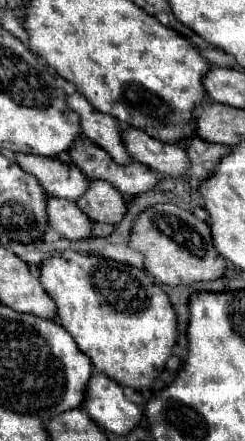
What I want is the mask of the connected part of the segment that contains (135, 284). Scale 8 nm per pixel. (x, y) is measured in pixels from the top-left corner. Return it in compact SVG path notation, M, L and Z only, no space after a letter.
M61 251L51 259L45 259L39 269L43 289L57 303L59 323L71 333L77 347L93 361L93 367L123 387L137 391L151 389L157 375L165 369L167 359L173 355L179 335L179 319L167 293L141 269L105 257L81 255L77 251Z

